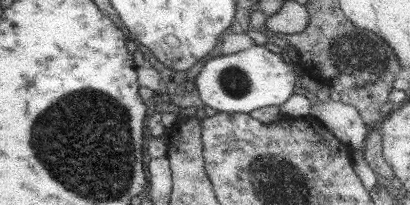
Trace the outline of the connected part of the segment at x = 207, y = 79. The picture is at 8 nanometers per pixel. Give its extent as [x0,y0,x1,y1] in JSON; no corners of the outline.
[196,45,300,114]

